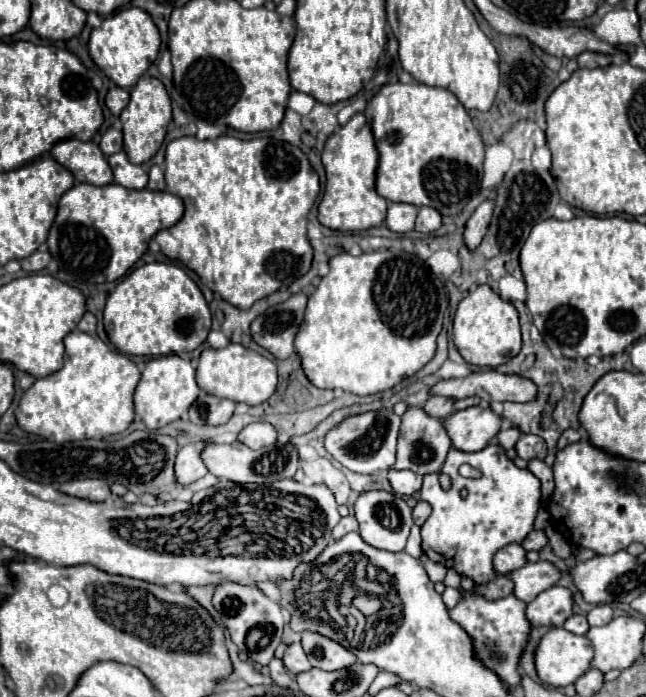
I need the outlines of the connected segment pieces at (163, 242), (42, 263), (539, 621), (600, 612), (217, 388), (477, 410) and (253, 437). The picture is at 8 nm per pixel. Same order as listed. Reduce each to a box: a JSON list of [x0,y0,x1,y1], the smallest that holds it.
[[155,136,319,308],[21,252,51,272],[527,586,573,626],[587,604,613,626],[197,344,277,406],[443,406,501,452],[237,422,277,450]]

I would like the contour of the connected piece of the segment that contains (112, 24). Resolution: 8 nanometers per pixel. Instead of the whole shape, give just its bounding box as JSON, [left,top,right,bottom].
[89,8,159,88]

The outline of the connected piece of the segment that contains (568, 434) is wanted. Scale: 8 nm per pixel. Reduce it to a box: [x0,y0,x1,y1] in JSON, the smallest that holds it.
[556,430,581,450]

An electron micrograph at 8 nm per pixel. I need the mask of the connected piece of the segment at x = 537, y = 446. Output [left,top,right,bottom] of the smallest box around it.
[515,434,547,460]

